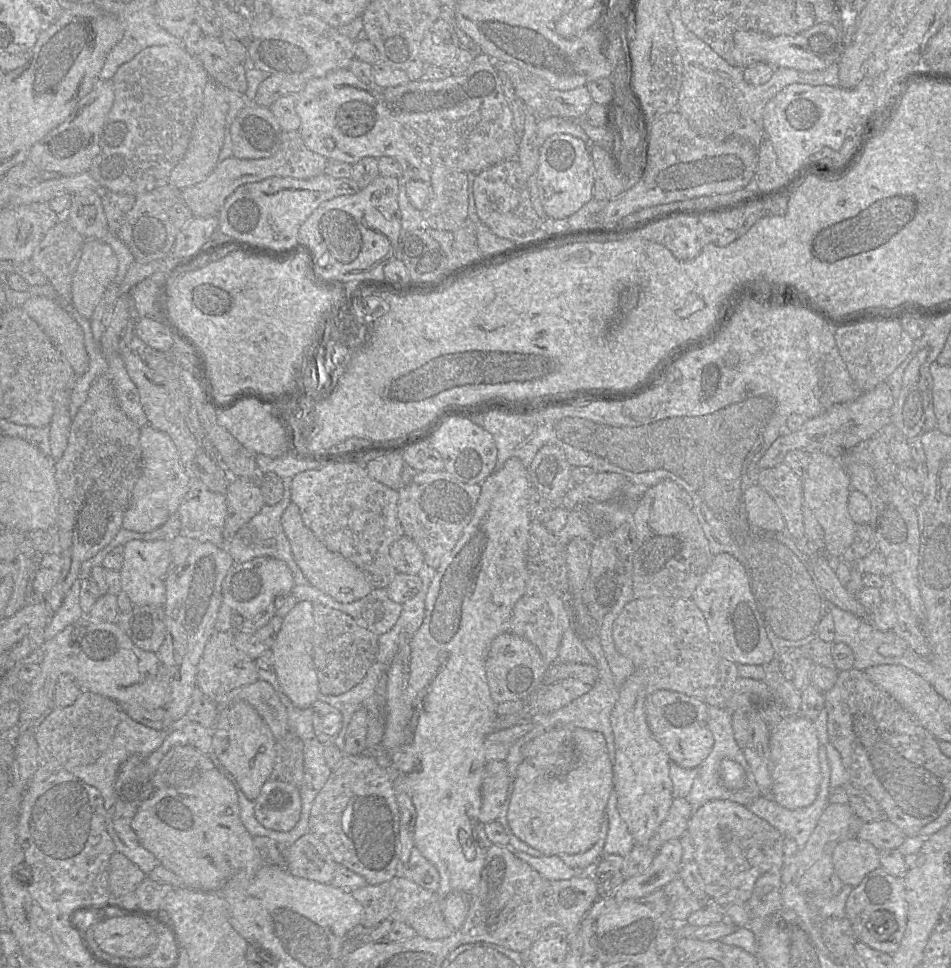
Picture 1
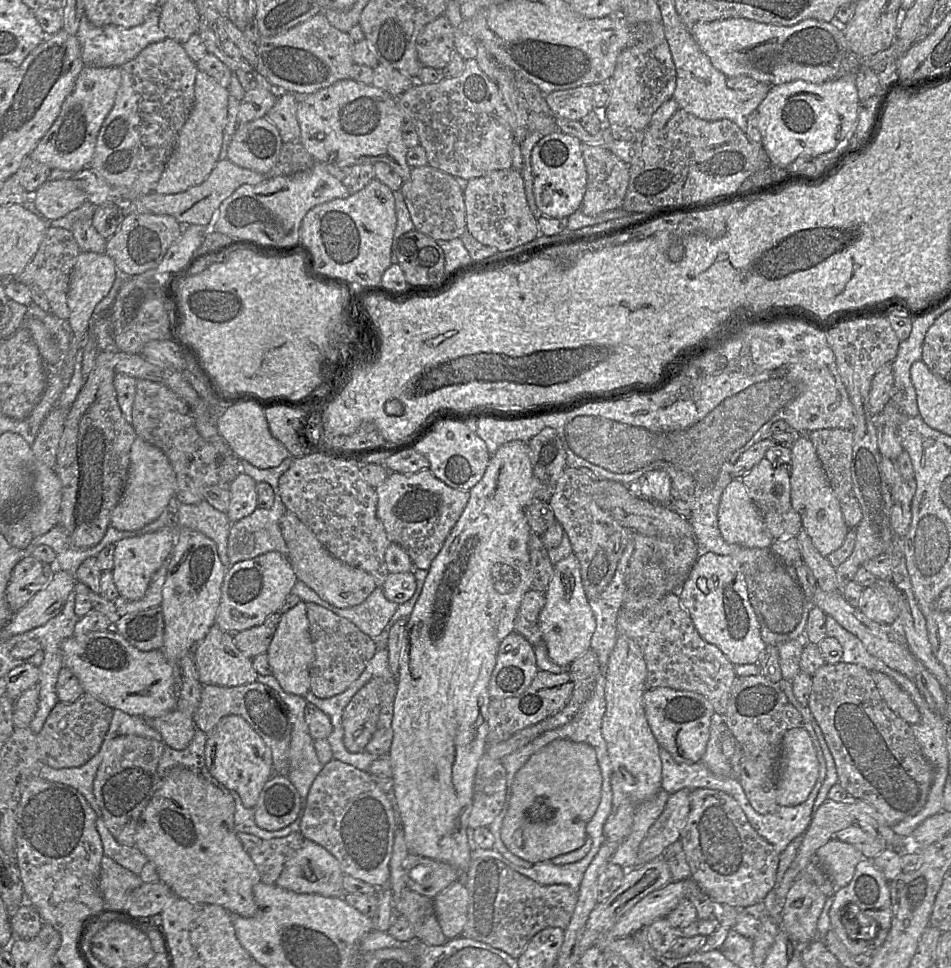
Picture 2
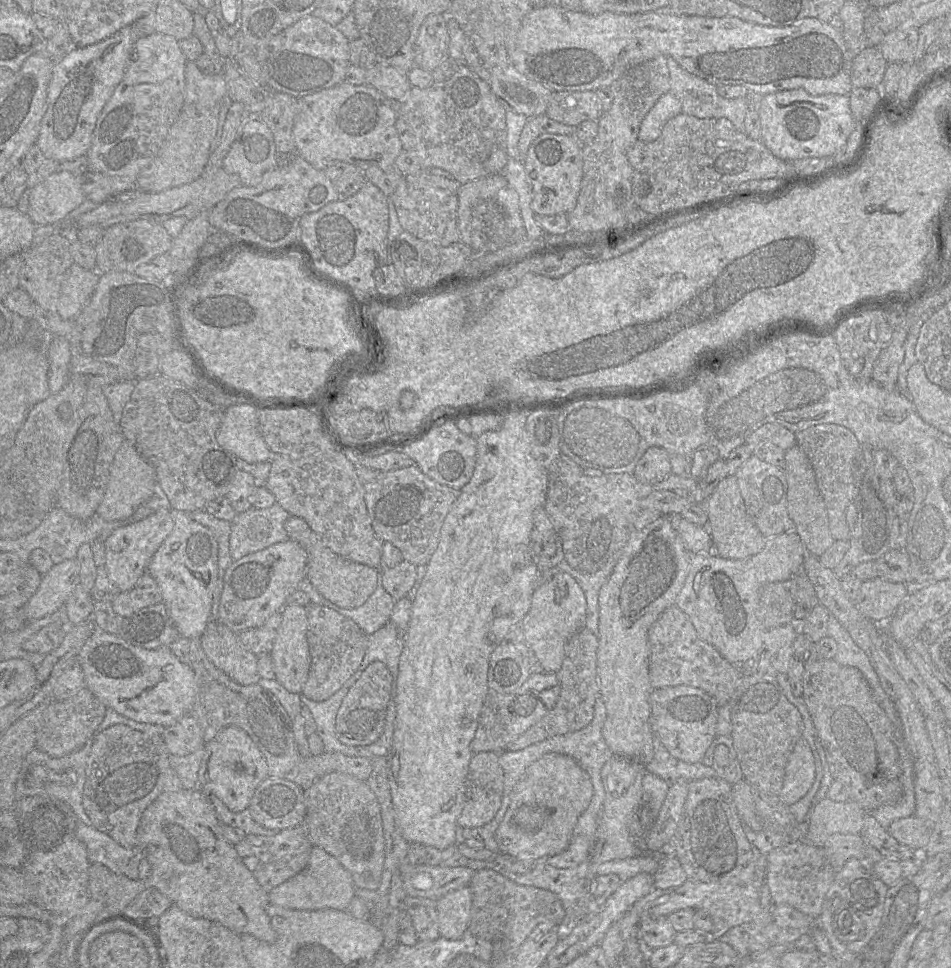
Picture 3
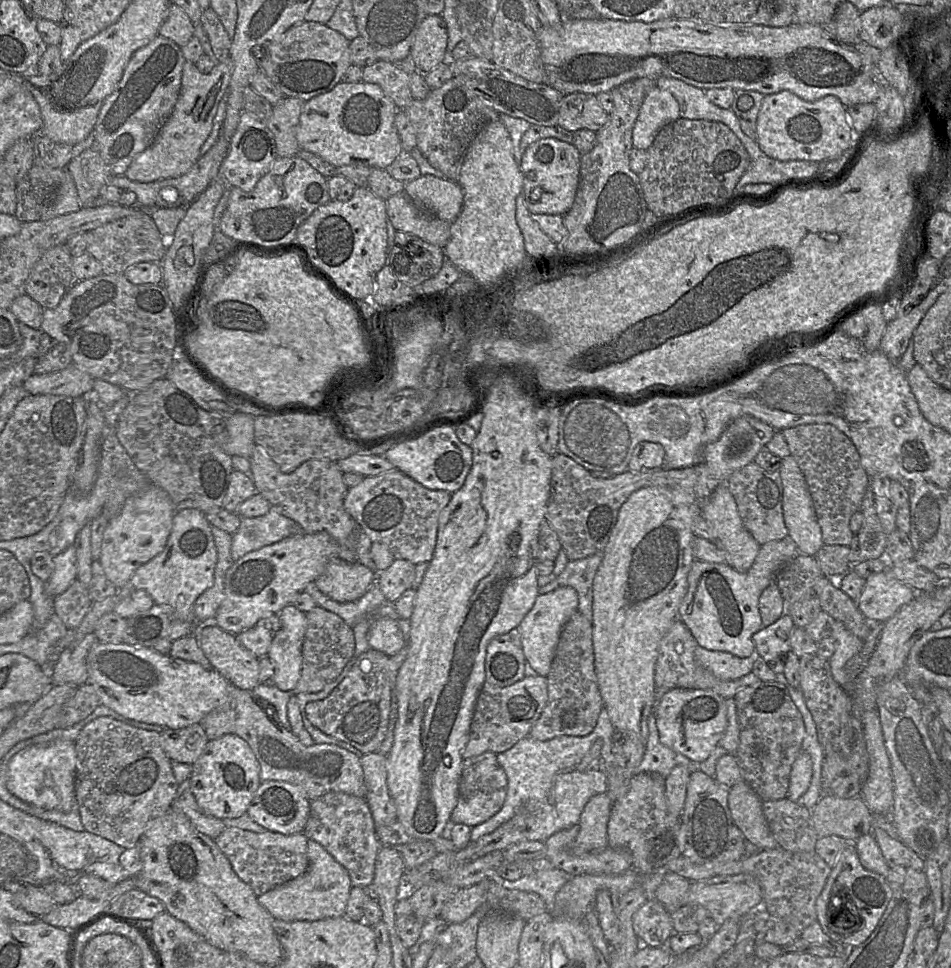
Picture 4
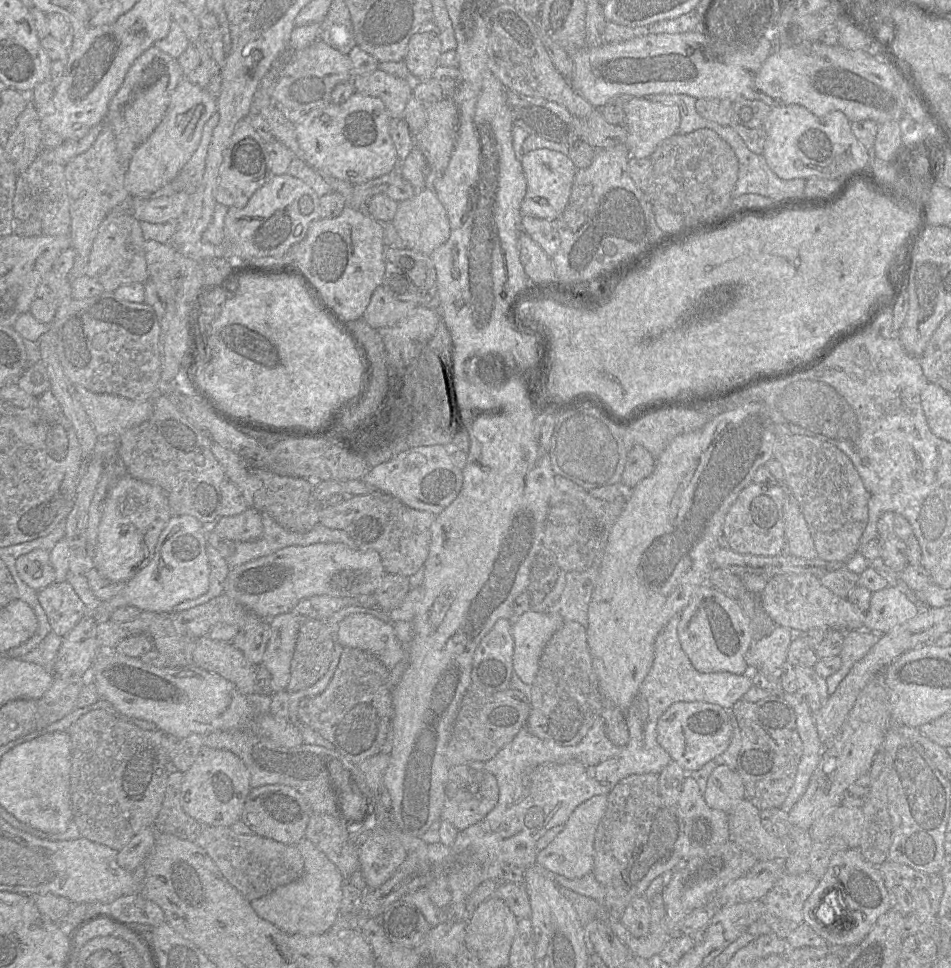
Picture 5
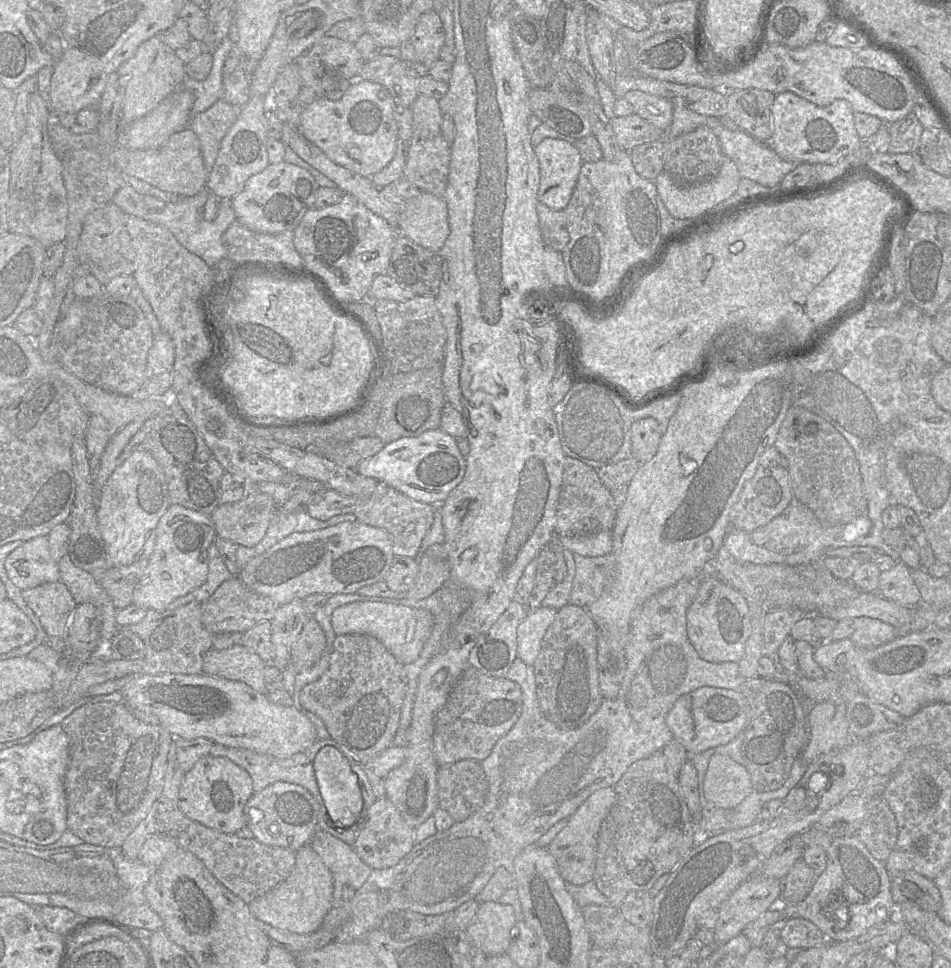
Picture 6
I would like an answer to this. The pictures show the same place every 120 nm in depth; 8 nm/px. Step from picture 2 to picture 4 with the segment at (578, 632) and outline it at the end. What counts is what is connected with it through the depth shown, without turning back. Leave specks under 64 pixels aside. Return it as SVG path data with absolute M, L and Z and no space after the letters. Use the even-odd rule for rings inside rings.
M560 587L546 594L538 593L532 607L519 623L523 654L536 675L548 675L561 630L566 621L578 611L577 603L577 592L571 587Z

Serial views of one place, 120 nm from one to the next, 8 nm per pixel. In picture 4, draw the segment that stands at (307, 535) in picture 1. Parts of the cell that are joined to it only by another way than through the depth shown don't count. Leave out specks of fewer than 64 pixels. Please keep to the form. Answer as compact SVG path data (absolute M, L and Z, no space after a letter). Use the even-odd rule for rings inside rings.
M335 558L327 563L315 584L329 598L337 602L351 602L365 594L376 582L377 574L360 562Z

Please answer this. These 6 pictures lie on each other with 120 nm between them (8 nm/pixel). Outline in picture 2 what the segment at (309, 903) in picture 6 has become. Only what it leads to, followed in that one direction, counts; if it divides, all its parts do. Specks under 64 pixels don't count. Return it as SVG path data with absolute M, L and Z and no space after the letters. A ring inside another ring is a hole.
M305 840L301 848L286 862L276 886L298 894L318 894L324 897L343 897L343 872L336 858L325 848Z

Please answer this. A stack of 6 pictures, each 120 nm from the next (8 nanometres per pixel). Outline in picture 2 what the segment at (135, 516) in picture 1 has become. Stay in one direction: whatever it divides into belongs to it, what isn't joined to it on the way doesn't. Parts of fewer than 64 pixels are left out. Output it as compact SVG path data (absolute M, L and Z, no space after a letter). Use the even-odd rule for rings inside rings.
M137 437L130 450L130 464L122 497L111 514L110 526L120 531L140 530L154 522L175 498L176 476L165 453Z

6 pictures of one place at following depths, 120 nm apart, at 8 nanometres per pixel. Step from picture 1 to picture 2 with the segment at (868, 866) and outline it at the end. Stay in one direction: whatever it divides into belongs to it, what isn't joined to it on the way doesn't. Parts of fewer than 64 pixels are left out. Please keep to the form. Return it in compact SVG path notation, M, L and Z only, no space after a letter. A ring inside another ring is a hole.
M835 838L821 846L816 857L833 882L835 891L850 883L857 864L864 859L853 845Z

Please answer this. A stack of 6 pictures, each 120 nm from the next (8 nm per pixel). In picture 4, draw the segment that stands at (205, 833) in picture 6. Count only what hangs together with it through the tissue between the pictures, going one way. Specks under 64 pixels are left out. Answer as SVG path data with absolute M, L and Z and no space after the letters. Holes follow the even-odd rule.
M226 827L215 839L215 842L229 860L237 876L249 885L257 896L302 875L308 868L308 839L303 833L284 835L268 830L255 833L238 827Z

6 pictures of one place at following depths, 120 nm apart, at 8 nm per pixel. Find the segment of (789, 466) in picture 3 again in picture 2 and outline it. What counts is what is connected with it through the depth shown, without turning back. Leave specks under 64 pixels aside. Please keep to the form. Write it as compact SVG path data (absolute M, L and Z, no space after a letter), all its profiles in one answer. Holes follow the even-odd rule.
M798 435L791 448L791 503L800 515L802 529L809 535L814 547L824 557L827 557L843 544L848 527L845 525L841 501L832 490L815 447L807 435Z

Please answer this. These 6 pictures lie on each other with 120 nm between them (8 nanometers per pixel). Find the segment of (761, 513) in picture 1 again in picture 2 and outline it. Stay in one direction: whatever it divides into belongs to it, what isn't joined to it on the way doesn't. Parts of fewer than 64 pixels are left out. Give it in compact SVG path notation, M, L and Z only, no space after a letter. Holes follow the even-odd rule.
M733 479L722 492L718 527L723 539L730 544L769 548L775 541L741 479Z

